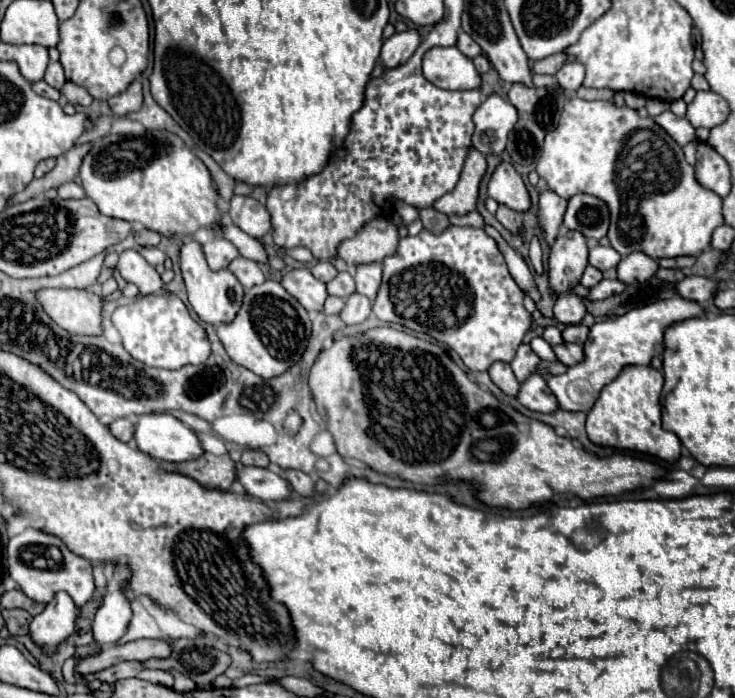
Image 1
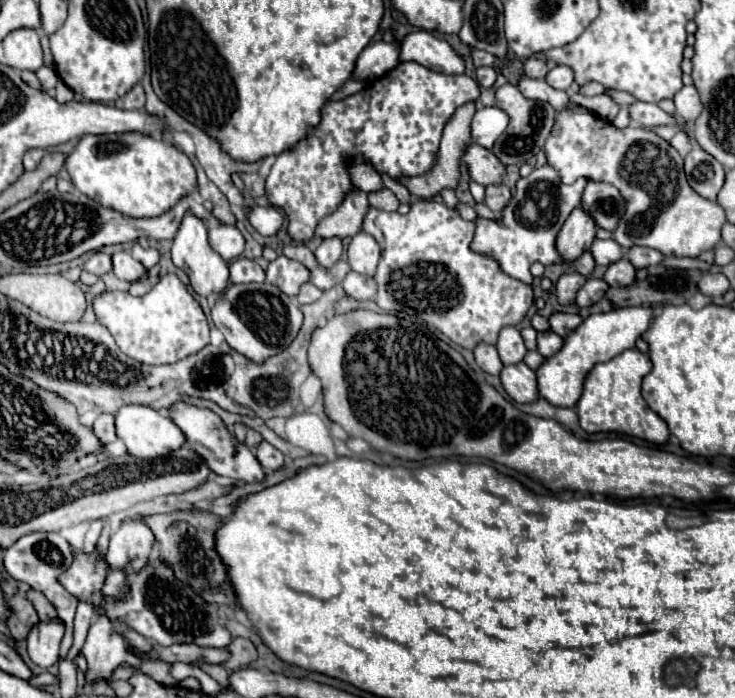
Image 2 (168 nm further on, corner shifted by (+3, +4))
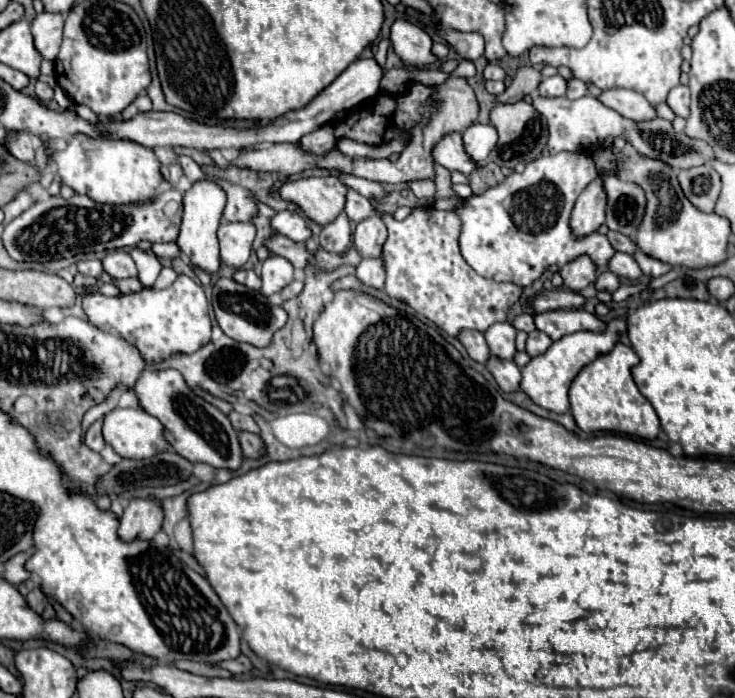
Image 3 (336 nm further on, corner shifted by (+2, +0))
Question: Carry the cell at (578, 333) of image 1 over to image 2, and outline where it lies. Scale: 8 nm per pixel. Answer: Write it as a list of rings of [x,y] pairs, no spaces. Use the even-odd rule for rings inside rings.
[[[553,313],[549,317],[549,323],[551,323],[551,331],[561,335],[561,337],[567,337],[569,333],[573,333],[579,325],[581,325],[581,317],[579,315],[571,315],[571,313]]]

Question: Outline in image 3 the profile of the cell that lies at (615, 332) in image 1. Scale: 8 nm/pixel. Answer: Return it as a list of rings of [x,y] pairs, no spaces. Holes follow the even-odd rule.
[[[610,321],[608,329],[602,335],[594,335],[588,331],[578,331],[572,335],[566,335],[558,341],[554,341],[542,355],[532,357],[522,369],[522,381],[520,381],[520,389],[540,407],[546,407],[554,413],[566,413],[570,409],[568,403],[568,387],[574,381],[574,377],[578,375],[578,371],[588,365],[590,361],[594,361],[598,355],[608,353],[614,343],[618,341],[618,335],[626,333],[626,321]]]

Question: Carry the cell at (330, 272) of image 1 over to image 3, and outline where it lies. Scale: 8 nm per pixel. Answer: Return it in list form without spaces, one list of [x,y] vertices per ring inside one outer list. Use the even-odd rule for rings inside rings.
[[[340,213],[334,221],[322,227],[320,247],[330,253],[344,253],[352,243],[352,231],[348,225],[348,215]]]

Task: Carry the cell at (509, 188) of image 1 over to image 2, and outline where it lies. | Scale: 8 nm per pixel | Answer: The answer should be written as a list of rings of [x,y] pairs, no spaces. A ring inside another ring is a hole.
[[[471,143],[467,147],[465,159],[463,159],[469,167],[469,175],[475,183],[487,187],[487,185],[501,185],[505,183],[505,175],[507,175],[507,167],[495,157],[493,151]]]

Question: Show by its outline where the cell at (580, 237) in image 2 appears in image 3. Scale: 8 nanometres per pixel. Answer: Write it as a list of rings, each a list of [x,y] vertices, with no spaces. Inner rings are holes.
[[[596,177],[578,197],[574,211],[572,211],[572,221],[570,227],[576,237],[584,237],[594,233],[606,219],[606,191],[602,185],[602,177]]]

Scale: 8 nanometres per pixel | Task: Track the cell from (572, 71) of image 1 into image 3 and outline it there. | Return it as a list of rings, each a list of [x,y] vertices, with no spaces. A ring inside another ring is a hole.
[[[560,75],[542,79],[542,83],[538,87],[538,93],[542,97],[562,97],[566,93],[566,79],[560,77]]]

